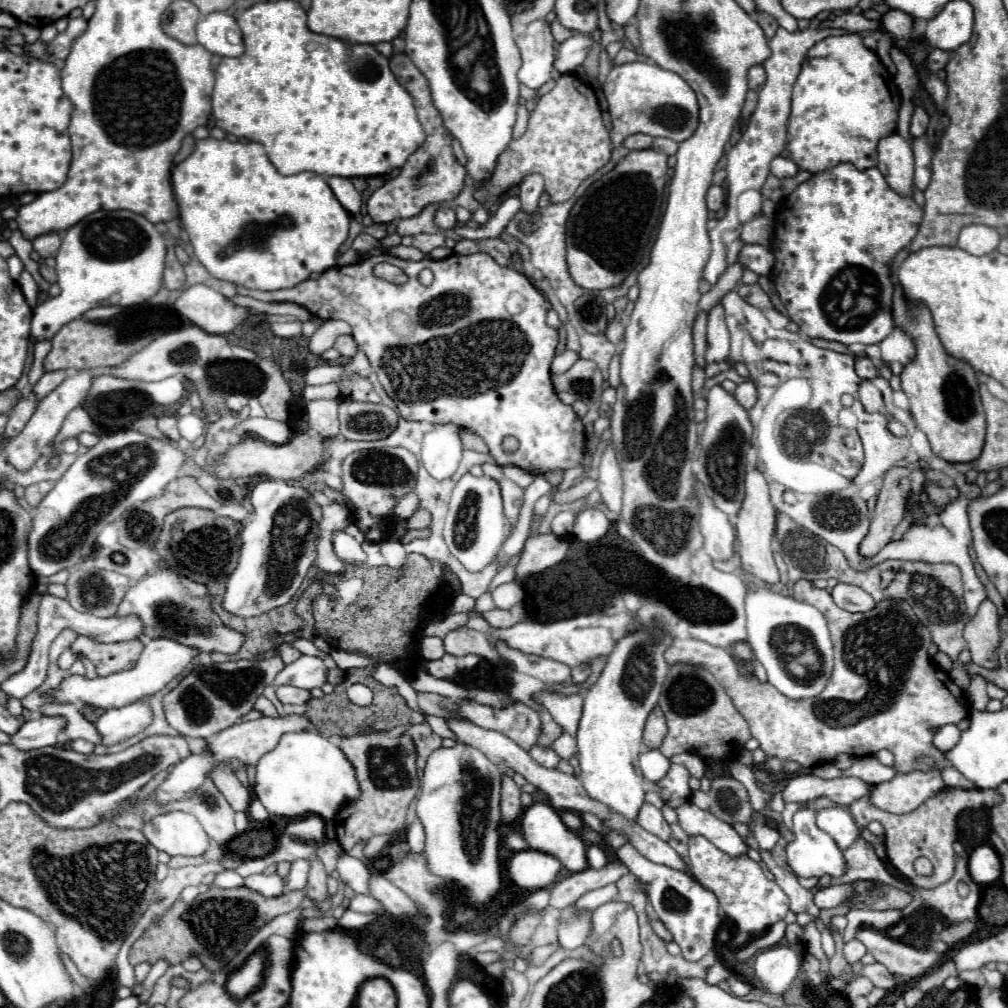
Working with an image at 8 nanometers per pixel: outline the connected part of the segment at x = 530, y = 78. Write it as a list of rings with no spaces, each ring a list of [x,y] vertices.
[[[534,21],[526,27],[526,33],[516,39],[522,65],[518,81],[530,89],[542,87],[550,81],[554,61],[554,37],[546,21]]]

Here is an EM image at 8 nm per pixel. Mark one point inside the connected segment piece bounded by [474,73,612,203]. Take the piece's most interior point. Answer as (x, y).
(566, 142)

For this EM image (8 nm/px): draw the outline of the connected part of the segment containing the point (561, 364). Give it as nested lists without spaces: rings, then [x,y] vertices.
[[[566,349],[564,353],[560,353],[560,355],[554,357],[554,361],[552,361],[552,373],[554,373],[554,375],[562,375],[562,373],[568,371],[568,367],[572,367],[572,363],[576,363],[578,359],[580,359],[578,353]]]

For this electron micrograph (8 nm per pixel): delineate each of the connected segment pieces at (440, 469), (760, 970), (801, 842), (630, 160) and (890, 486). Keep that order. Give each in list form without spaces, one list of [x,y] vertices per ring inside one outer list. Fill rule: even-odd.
[[[448,423],[448,425],[434,425],[422,441],[422,465],[426,471],[438,479],[450,479],[458,463],[462,459],[462,443],[460,443],[460,427]]]
[[[776,945],[756,955],[754,971],[772,995],[782,995],[798,975],[798,955],[788,945]]]
[[[802,807],[796,811],[796,815],[794,815],[794,841],[788,843],[786,855],[788,855],[788,863],[790,863],[792,871],[798,877],[822,877],[822,875],[842,877],[846,871],[842,851],[838,849],[836,841],[828,833],[818,829],[816,811],[812,807]]]
[[[654,149],[630,151],[608,175],[592,183],[588,191],[576,201],[566,225],[566,261],[576,285],[590,291],[618,287],[624,283],[630,271],[642,261],[644,249],[648,247],[648,239],[652,237],[660,221],[660,207],[662,207],[662,195],[668,171],[666,161],[668,155],[658,153]]]
[[[892,467],[886,477],[882,491],[878,495],[878,503],[870,521],[870,531],[860,543],[862,557],[874,557],[886,543],[892,541],[896,525],[906,515],[906,497],[912,489],[910,469],[908,467]]]

